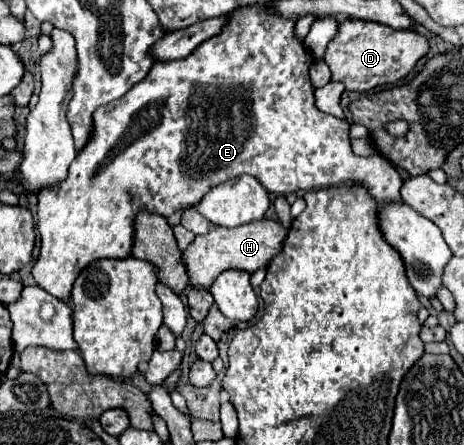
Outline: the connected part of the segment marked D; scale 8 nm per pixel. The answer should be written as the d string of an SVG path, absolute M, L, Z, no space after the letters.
M346 19L338 23L338 31L324 51L324 61L332 71L332 81L344 83L348 91L364 93L378 85L388 85L404 79L426 53L426 37L412 29L392 29L374 21Z

